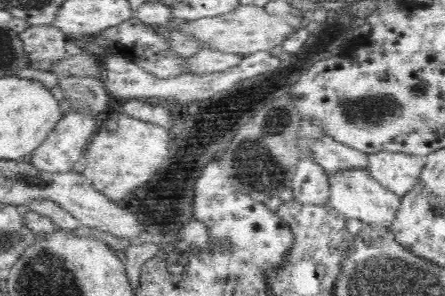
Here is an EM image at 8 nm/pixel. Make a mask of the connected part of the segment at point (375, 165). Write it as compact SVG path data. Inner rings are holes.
M380 151L369 154L370 165L367 169L374 181L377 181L384 189L403 198L419 182L425 161L425 156Z

